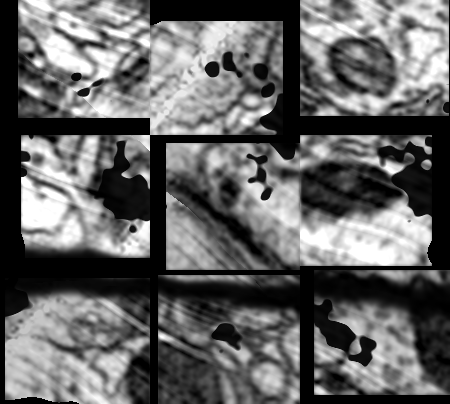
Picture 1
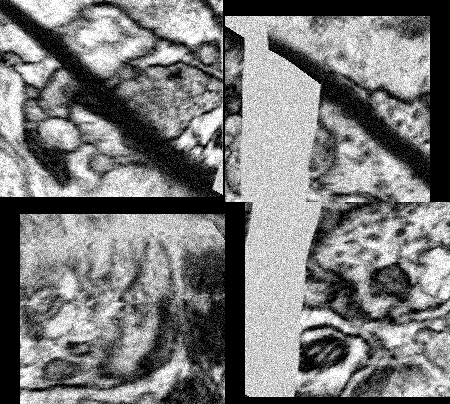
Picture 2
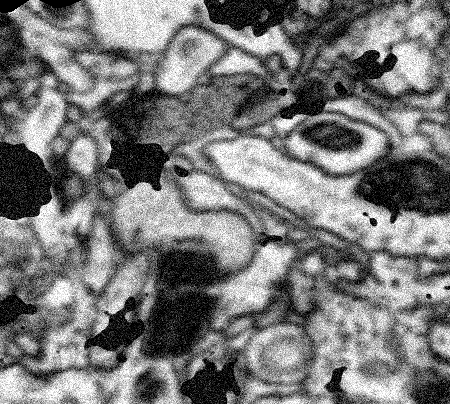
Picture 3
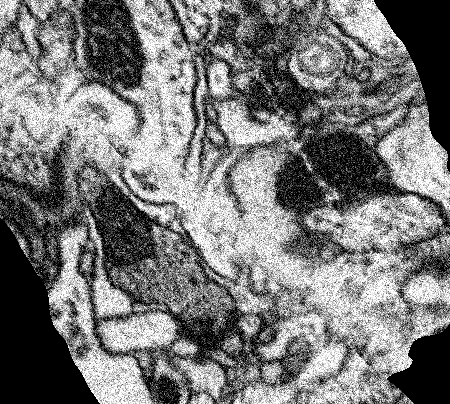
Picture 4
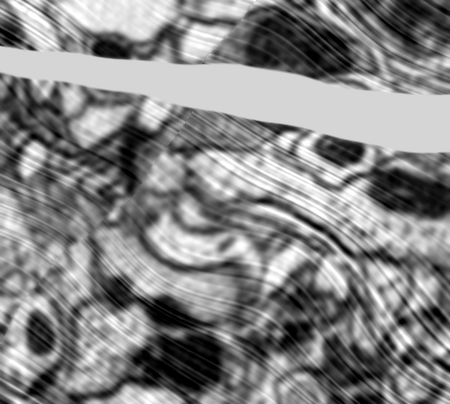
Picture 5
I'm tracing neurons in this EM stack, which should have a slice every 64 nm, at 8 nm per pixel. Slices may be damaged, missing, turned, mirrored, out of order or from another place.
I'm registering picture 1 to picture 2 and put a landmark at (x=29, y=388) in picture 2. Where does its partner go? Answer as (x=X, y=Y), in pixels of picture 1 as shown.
(x=60, y=342)

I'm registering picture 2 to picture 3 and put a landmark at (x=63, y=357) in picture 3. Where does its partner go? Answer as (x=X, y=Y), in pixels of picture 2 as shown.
(x=37, y=374)

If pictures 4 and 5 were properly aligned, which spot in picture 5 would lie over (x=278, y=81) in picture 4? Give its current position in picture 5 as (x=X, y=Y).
(x=304, y=352)

